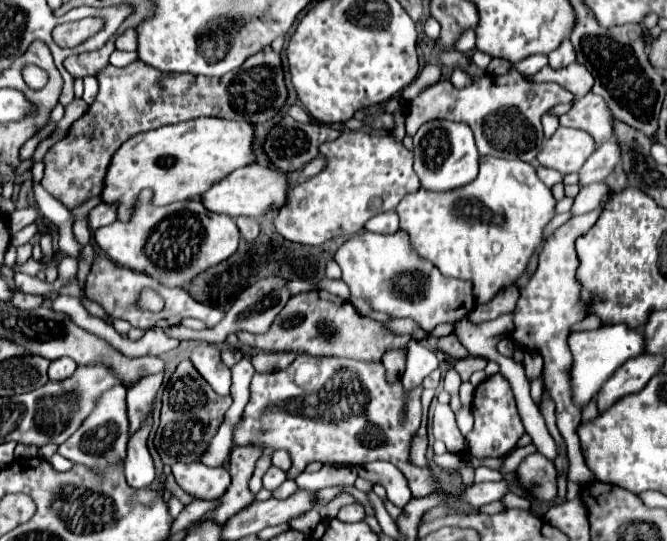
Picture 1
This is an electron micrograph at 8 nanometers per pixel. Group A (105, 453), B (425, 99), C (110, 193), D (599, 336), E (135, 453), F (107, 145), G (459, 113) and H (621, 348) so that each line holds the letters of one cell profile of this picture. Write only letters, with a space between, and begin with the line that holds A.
A
B G
C
D H
E
F

